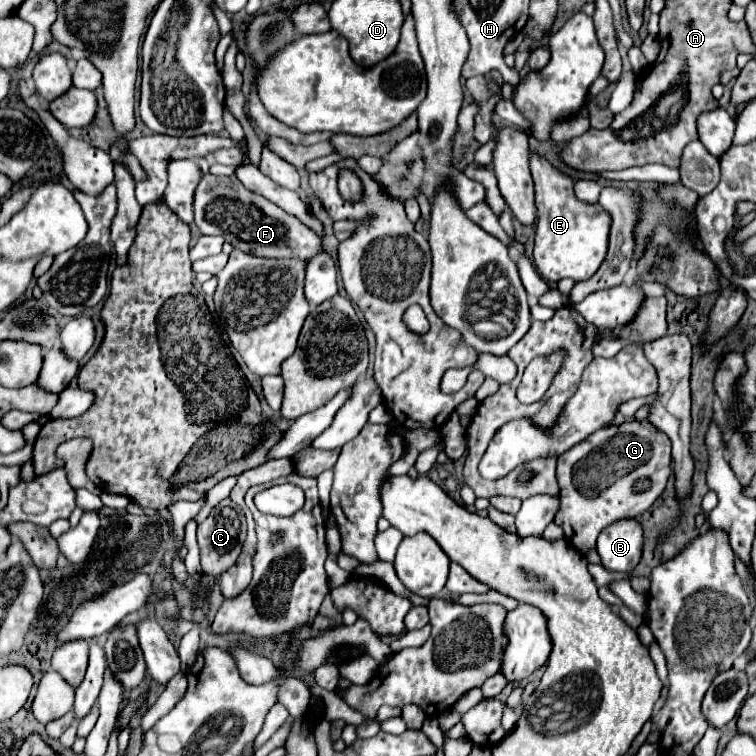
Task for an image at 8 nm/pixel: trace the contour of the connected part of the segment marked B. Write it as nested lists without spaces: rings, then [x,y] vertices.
[[[635,520],[611,524],[597,538],[597,554],[603,568],[613,572],[633,572],[641,560],[643,528]]]

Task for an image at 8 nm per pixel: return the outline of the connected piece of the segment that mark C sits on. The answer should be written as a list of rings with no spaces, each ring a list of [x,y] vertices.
[[[229,498],[221,500],[213,508],[209,518],[203,524],[197,526],[197,544],[199,544],[199,550],[201,550],[203,574],[219,578],[225,570],[229,570],[237,562],[237,558],[241,554],[245,534],[247,534],[247,522],[245,522],[243,510],[235,502],[231,502]]]

